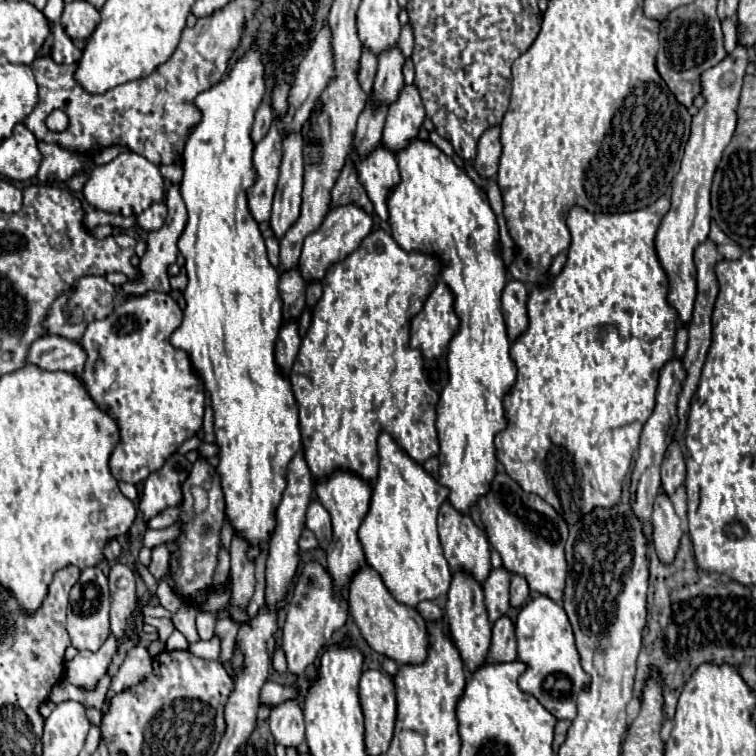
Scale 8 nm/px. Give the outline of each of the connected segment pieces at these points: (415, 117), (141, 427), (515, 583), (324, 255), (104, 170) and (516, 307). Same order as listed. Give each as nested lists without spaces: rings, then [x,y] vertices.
[[[406,85],[398,101],[388,107],[382,145],[388,147],[392,153],[400,151],[400,147],[408,147],[412,139],[418,139],[424,119],[426,111],[418,95],[418,89],[414,85]]]
[[[148,291],[144,295],[126,295],[106,319],[90,323],[82,343],[86,351],[84,375],[76,375],[98,409],[108,413],[120,429],[120,443],[110,457],[110,471],[116,481],[138,485],[152,471],[158,471],[170,455],[174,455],[182,441],[196,435],[204,417],[204,387],[192,371],[190,359],[184,351],[174,349],[168,341],[172,331],[180,327],[182,309],[178,303],[160,291]]]
[[[512,575],[512,583],[510,583],[510,605],[512,607],[522,607],[530,597],[530,589],[528,583],[524,581],[524,577]]]
[[[330,207],[330,211],[326,213],[320,229],[316,229],[304,241],[302,255],[300,255],[302,277],[306,281],[308,279],[322,279],[326,269],[332,263],[346,259],[362,243],[362,239],[372,231],[372,227],[374,227],[374,219],[362,207]]]
[[[120,153],[116,159],[112,159],[106,165],[96,165],[88,173],[88,181],[84,185],[84,197],[86,201],[108,213],[118,213],[118,215],[140,215],[146,211],[154,199],[162,201],[164,199],[164,179],[158,171],[158,165],[148,161],[146,157],[138,153]]]
[[[510,279],[504,287],[504,293],[502,293],[502,313],[504,313],[508,337],[512,343],[528,329],[526,301],[528,301],[526,285]]]

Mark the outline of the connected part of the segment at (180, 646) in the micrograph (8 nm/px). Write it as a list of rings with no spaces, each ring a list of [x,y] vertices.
[[[177,629],[174,630],[174,632],[170,635],[166,642],[166,649],[168,651],[173,650],[187,650],[189,647],[189,644],[185,637],[178,631]]]

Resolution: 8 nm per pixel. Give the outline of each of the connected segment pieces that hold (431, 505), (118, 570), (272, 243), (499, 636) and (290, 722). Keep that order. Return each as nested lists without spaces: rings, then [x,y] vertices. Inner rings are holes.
[[[388,433],[378,439],[380,471],[372,489],[370,511],[358,529],[366,563],[384,579],[398,603],[416,607],[420,601],[434,601],[448,593],[452,573],[444,559],[436,531],[436,517],[448,499],[448,489],[436,483],[422,465],[414,463]]]
[[[116,563],[110,569],[110,635],[122,641],[128,629],[128,621],[136,609],[136,577],[134,573]]]
[[[274,237],[266,239],[266,249],[268,249],[268,261],[270,261],[274,267],[278,267],[278,265],[280,265],[280,257],[278,257],[280,247],[278,247],[278,241],[276,241]]]
[[[500,617],[492,627],[492,645],[488,663],[512,663],[516,659],[516,637],[514,625],[508,617]]]
[[[286,701],[270,711],[270,731],[282,747],[298,747],[304,741],[304,715],[298,701]]]

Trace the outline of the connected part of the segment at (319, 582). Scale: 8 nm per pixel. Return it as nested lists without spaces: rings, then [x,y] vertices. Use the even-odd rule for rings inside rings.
[[[306,563],[298,573],[294,593],[288,601],[288,617],[282,635],[282,649],[286,653],[288,673],[302,675],[306,667],[320,657],[324,645],[330,641],[334,631],[338,631],[348,621],[348,617],[348,603],[334,595],[332,579],[326,569],[322,569],[322,565],[318,563]]]

